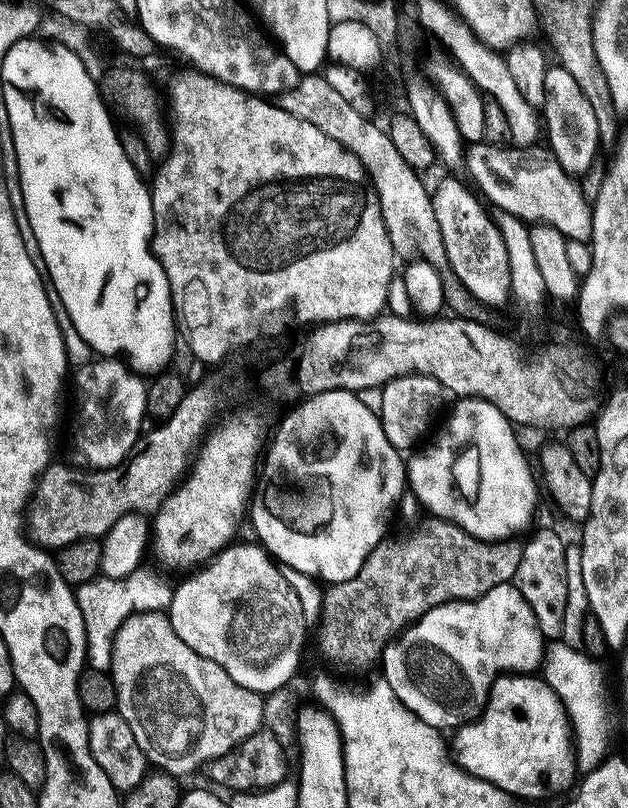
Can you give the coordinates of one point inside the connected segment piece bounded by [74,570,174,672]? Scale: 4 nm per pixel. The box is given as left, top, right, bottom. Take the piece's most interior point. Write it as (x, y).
(104, 602)

